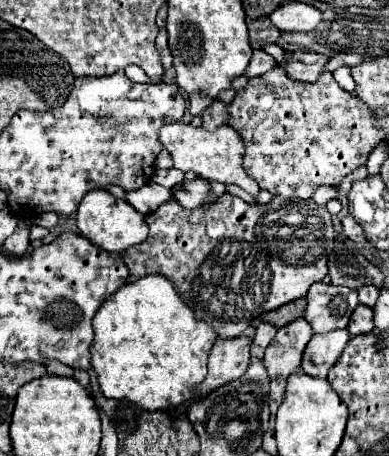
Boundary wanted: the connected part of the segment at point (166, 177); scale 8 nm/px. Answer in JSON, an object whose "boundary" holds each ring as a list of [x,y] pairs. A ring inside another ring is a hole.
{"boundary":[[[171,168],[171,170],[155,170],[155,174],[153,174],[151,180],[157,182],[157,184],[163,184],[167,188],[173,188],[177,182],[183,180],[183,174],[177,168]]]}

